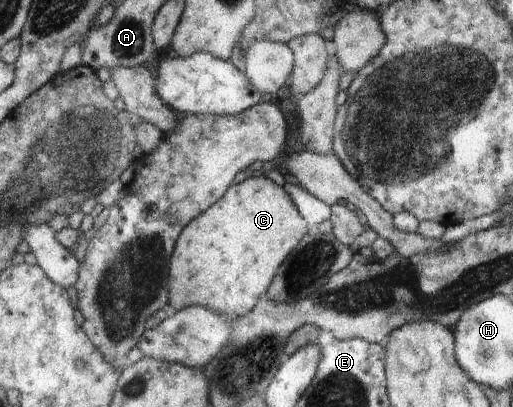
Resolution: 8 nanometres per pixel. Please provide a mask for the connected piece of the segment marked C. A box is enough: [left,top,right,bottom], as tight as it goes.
[169,176,307,318]

